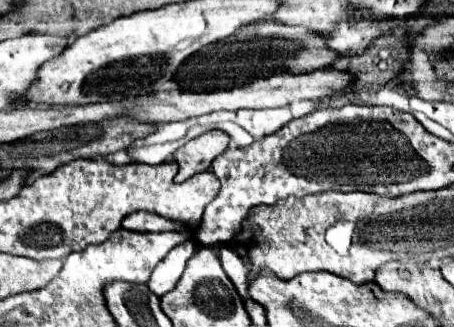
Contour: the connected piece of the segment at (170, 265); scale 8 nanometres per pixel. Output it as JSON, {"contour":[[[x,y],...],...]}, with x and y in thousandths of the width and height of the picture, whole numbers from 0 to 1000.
{"contour":[[[403,737],[399,749],[381,755],[368,774],[363,798],[355,798],[355,810],[346,810],[346,823],[337,829],[337,841],[324,865],[328,884],[350,908],[372,896],[390,872],[390,859],[399,853],[403,823],[416,792],[421,792],[421,737]]]}

